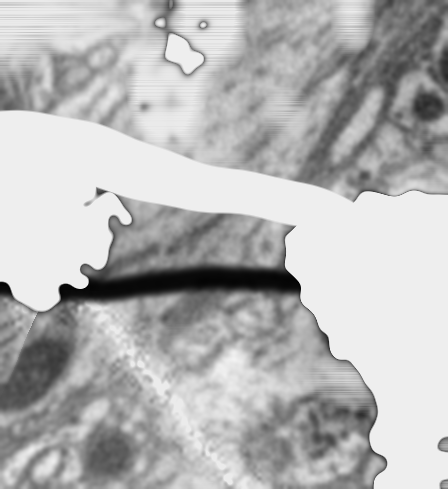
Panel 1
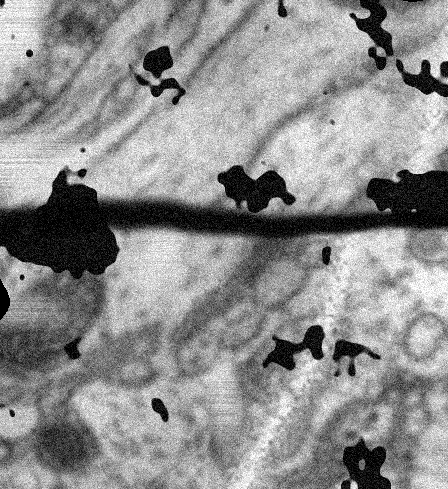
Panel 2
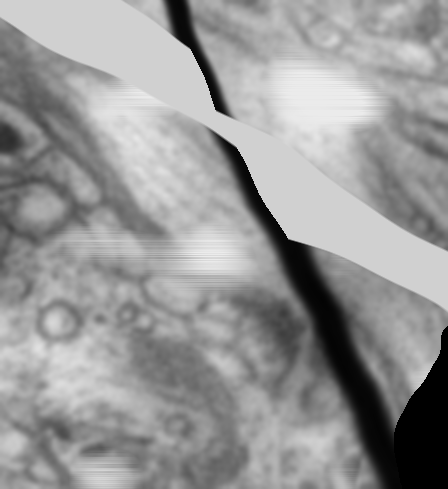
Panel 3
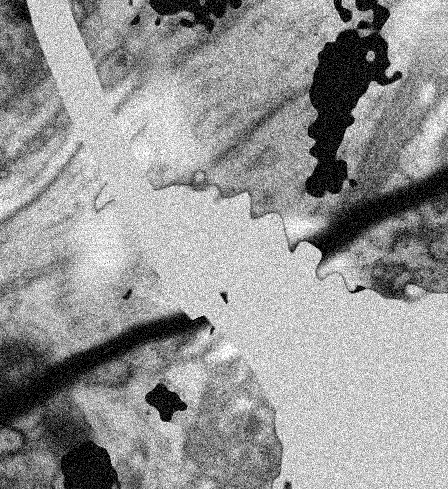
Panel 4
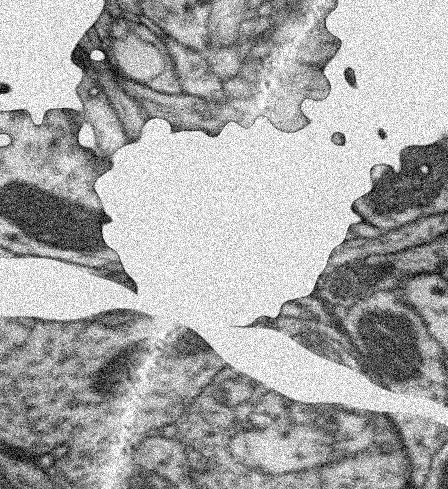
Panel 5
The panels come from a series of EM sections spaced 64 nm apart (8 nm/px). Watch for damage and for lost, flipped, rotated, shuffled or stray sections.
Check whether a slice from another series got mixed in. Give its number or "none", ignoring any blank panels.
5

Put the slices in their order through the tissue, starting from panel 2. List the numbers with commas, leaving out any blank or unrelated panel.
2, 4, 3, 1

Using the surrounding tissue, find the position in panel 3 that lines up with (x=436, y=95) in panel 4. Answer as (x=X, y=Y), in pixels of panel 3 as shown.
(x=3, y=95)

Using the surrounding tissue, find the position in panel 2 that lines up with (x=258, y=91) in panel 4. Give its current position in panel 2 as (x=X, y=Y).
(x=253, y=117)

